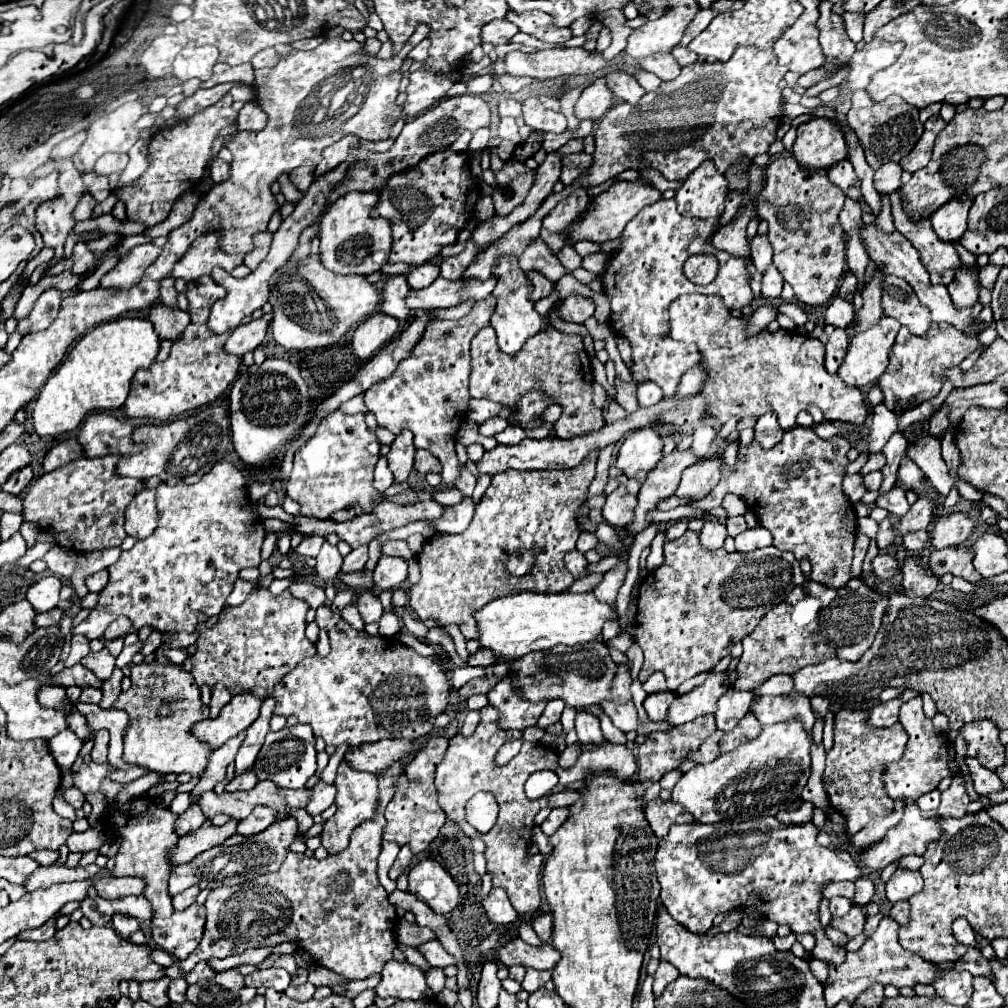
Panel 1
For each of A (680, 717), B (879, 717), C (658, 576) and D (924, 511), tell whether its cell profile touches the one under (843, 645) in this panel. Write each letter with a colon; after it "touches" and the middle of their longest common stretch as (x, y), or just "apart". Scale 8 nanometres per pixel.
A: touches (736, 677)
B: apart
C: touches (767, 611)
D: apart

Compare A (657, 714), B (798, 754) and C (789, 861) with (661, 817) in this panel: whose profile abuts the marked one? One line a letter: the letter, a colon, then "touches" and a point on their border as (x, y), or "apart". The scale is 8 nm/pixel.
A: apart
B: touches (685, 808)
C: touches (677, 824)

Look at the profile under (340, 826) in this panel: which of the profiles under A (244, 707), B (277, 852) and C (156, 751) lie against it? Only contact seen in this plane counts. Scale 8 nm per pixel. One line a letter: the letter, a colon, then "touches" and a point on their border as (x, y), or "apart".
A: apart
B: apart
C: apart

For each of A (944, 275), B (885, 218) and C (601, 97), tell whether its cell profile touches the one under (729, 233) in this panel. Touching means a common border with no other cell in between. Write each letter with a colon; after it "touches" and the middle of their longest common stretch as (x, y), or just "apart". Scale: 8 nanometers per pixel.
A: apart
B: apart
C: apart

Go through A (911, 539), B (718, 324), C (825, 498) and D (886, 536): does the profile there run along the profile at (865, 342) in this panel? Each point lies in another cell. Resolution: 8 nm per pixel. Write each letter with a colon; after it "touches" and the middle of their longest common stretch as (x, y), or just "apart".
A: apart
B: touches (845, 383)
C: apart
D: apart

